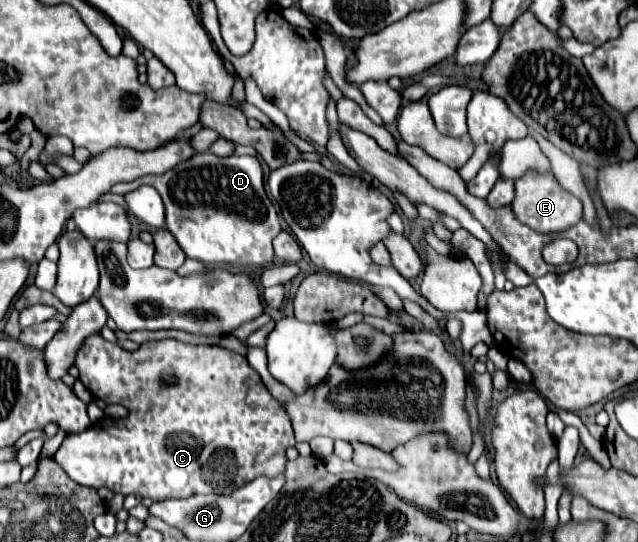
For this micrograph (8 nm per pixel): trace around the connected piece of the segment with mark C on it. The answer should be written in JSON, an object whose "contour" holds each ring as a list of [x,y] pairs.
{"contour":[[[91,335],[77,351],[75,367],[79,369],[79,381],[93,397],[119,403],[129,411],[123,419],[101,419],[87,431],[63,439],[53,459],[79,485],[109,487],[121,495],[135,493],[163,501],[197,493],[231,493],[259,475],[281,475],[285,471],[285,451],[295,445],[291,419],[261,383],[259,373],[239,353],[229,349],[155,351],[155,341],[143,343],[137,351],[125,351],[101,335]]]}

